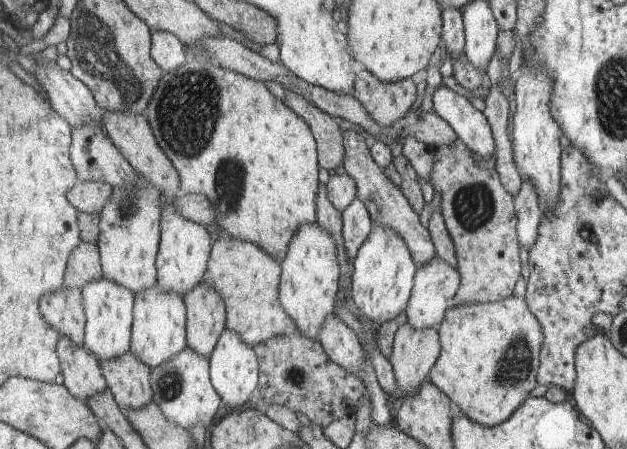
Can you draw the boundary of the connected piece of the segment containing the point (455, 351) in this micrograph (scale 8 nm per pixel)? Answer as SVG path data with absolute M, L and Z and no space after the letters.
M510 296L499 302L453 305L446 312L445 320L438 328L441 334L442 353L431 372L430 379L453 401L459 410L475 422L492 427L503 424L530 397L536 389L540 351L544 347L545 333L541 321L528 307L524 297Z

